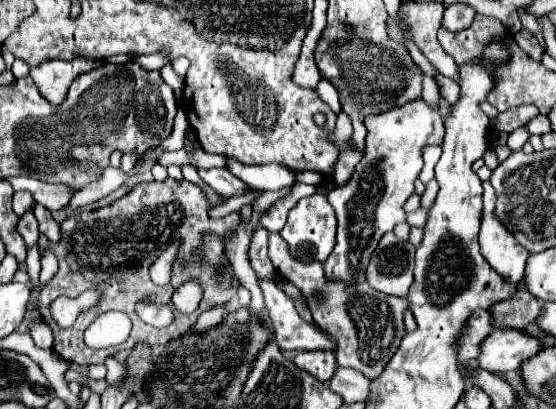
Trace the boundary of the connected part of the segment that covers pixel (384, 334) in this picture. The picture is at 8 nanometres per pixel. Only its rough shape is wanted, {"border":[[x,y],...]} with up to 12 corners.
{"border":[[279,233],[269,259],[333,335],[337,365],[377,379],[405,337],[399,299],[335,283]]}

